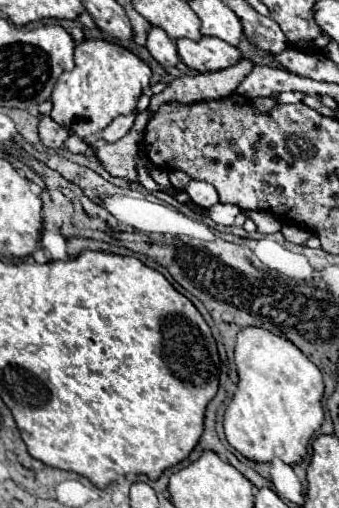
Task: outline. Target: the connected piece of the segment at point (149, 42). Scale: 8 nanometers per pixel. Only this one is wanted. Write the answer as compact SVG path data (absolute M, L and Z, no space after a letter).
M150 27L148 37L146 37L146 49L150 55L160 63L160 65L176 65L178 63L178 51L176 45L170 41L164 29L160 27Z

